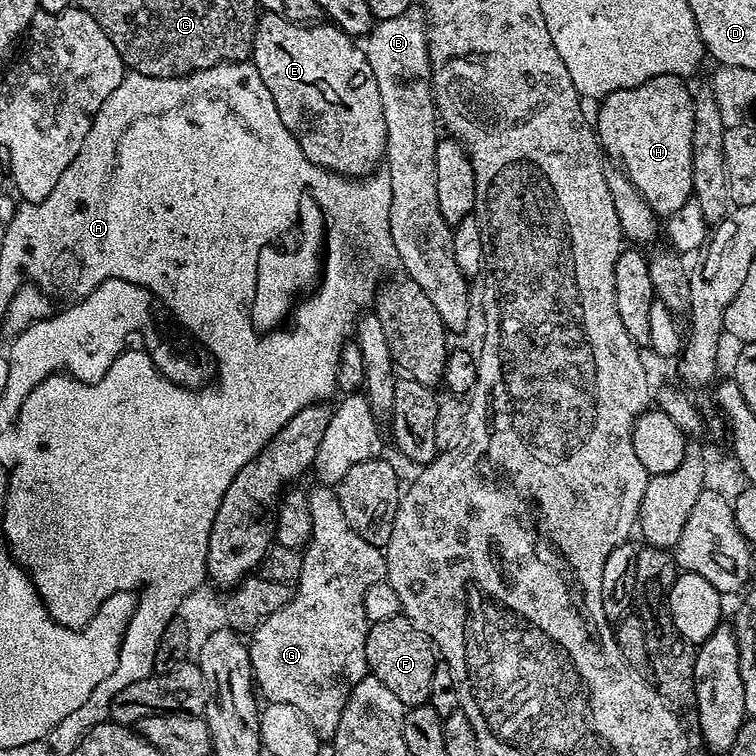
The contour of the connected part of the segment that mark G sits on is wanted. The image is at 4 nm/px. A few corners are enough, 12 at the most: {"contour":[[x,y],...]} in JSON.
{"contour":[[328,486],[292,601],[247,641],[265,701],[321,738],[369,675],[366,590],[388,575]]}

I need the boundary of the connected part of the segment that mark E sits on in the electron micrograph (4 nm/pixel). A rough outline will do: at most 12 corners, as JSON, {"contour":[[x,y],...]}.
{"contour":[[256,22],[250,62],[310,162],[384,154],[378,78],[331,22]]}

